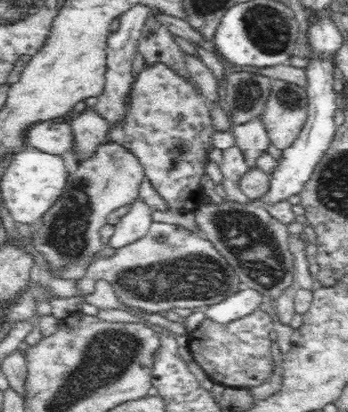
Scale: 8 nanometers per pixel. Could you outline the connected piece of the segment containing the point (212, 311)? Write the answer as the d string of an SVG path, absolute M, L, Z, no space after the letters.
M241 287L226 300L218 301L216 304L206 305L202 308L206 318L217 323L229 323L242 318L258 309L260 302L264 300L262 293L254 289Z

